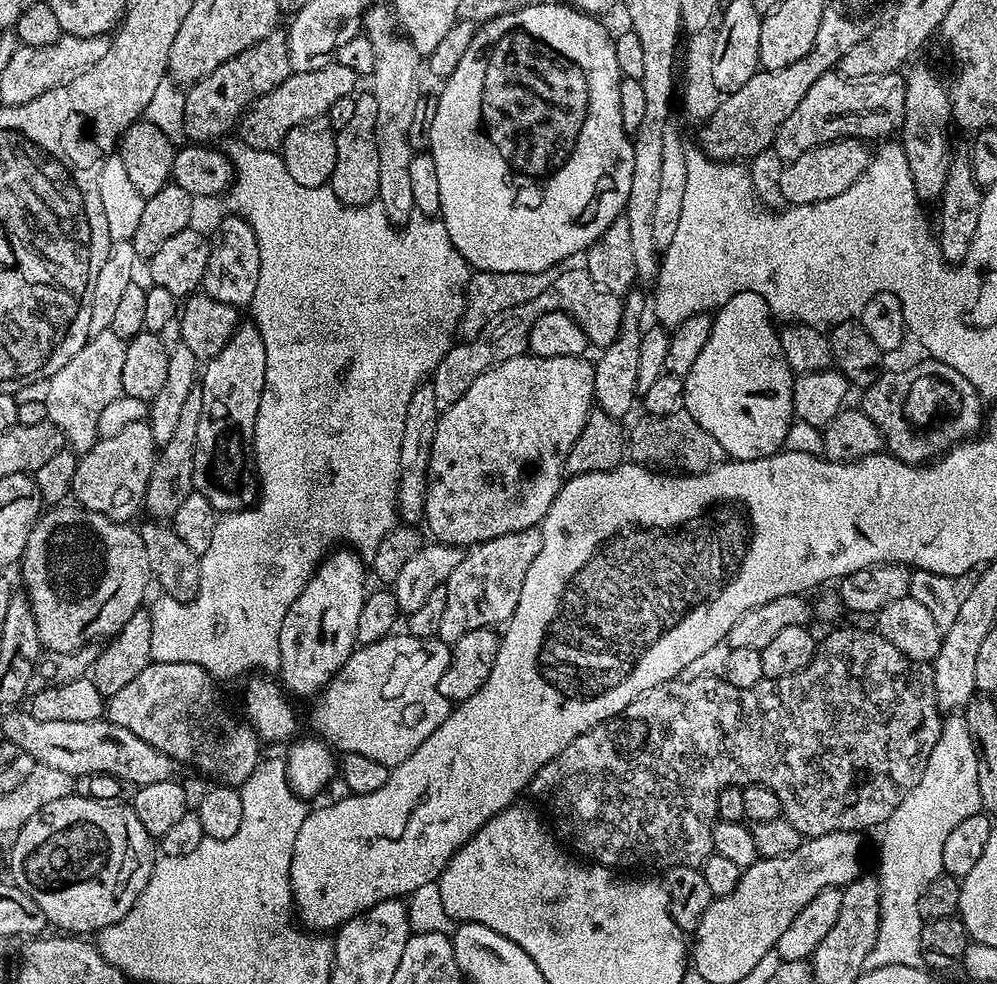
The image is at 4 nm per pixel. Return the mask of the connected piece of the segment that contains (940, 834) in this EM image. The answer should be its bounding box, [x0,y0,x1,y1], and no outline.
[870,720,981,968]

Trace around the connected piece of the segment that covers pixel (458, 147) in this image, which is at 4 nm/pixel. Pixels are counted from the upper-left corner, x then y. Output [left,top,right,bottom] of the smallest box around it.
[430,6,634,272]

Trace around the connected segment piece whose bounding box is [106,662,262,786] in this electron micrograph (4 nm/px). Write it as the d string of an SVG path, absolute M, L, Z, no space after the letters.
M153 662L130 686L110 698L106 716L130 734L138 734L142 742L154 746L177 765L189 764L224 786L242 786L260 765L262 741L247 719L239 720L224 705L216 687L217 681L205 668Z

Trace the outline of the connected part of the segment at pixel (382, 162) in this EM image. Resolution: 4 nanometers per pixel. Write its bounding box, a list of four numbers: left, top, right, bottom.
[366,6,422,226]

